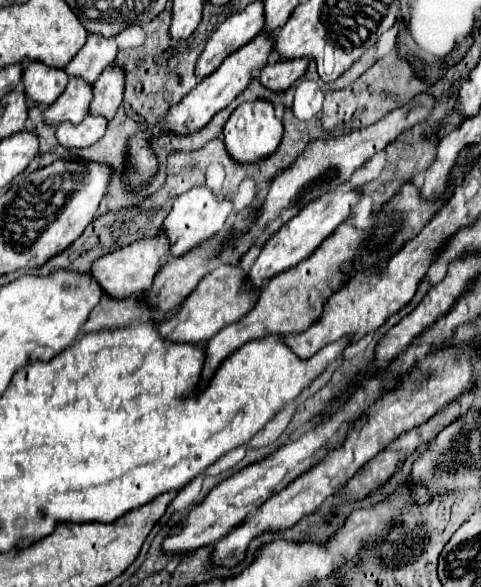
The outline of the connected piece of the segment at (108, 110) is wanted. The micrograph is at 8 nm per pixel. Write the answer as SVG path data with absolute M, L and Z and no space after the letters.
M110 66L100 74L92 88L92 102L88 106L88 114L106 116L112 120L124 96L124 72L118 66Z

